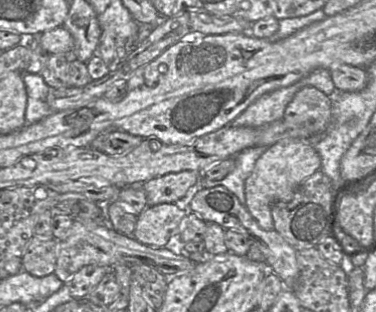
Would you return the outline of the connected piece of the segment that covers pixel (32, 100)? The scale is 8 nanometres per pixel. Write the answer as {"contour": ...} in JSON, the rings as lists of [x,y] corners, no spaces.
{"contour":[[[24,73],[22,76],[27,92],[25,125],[31,125],[54,113],[46,101],[51,88],[41,74]]]}

